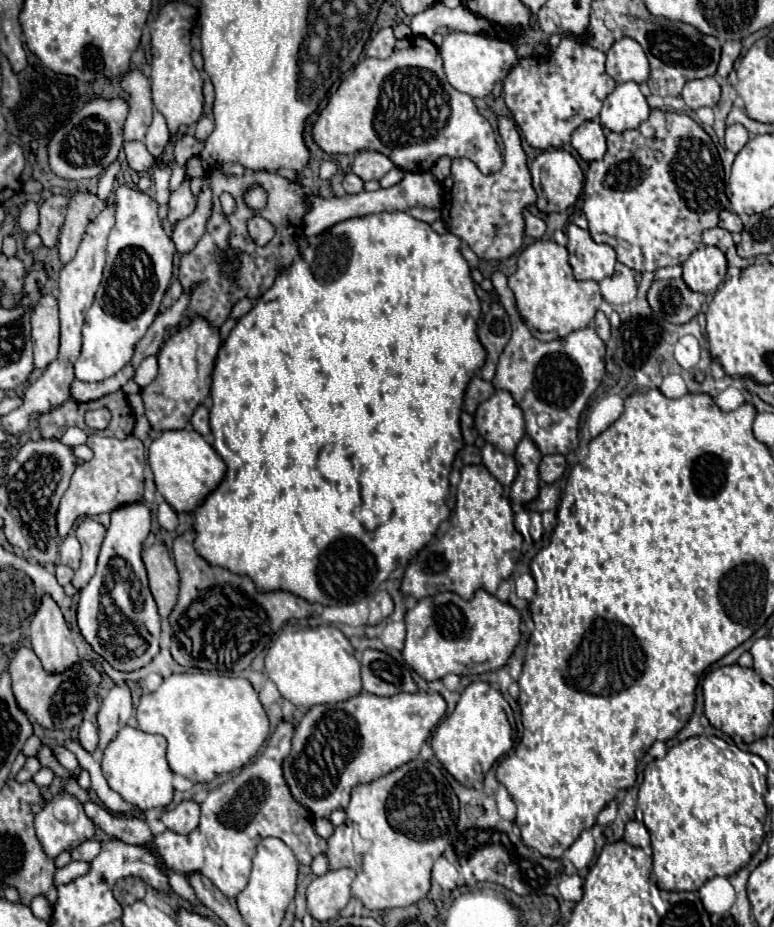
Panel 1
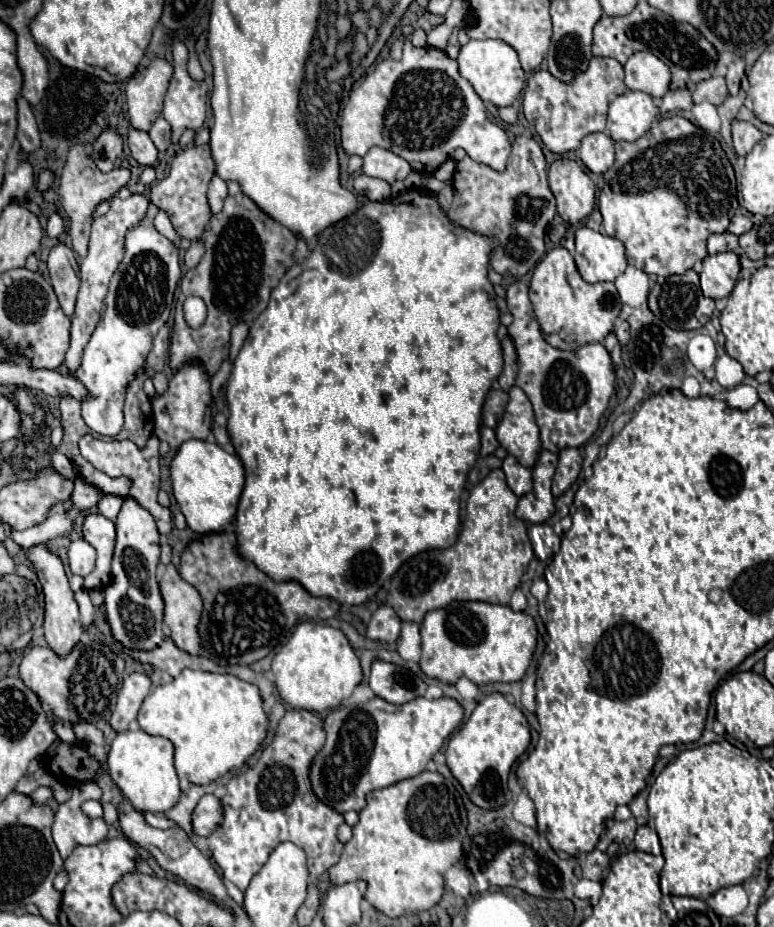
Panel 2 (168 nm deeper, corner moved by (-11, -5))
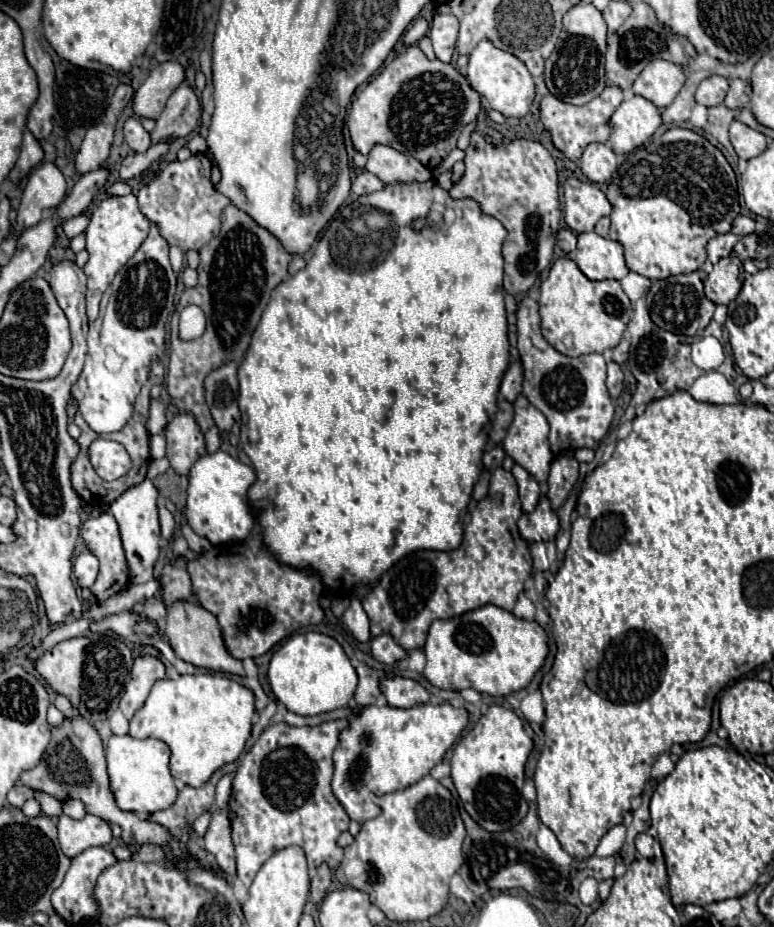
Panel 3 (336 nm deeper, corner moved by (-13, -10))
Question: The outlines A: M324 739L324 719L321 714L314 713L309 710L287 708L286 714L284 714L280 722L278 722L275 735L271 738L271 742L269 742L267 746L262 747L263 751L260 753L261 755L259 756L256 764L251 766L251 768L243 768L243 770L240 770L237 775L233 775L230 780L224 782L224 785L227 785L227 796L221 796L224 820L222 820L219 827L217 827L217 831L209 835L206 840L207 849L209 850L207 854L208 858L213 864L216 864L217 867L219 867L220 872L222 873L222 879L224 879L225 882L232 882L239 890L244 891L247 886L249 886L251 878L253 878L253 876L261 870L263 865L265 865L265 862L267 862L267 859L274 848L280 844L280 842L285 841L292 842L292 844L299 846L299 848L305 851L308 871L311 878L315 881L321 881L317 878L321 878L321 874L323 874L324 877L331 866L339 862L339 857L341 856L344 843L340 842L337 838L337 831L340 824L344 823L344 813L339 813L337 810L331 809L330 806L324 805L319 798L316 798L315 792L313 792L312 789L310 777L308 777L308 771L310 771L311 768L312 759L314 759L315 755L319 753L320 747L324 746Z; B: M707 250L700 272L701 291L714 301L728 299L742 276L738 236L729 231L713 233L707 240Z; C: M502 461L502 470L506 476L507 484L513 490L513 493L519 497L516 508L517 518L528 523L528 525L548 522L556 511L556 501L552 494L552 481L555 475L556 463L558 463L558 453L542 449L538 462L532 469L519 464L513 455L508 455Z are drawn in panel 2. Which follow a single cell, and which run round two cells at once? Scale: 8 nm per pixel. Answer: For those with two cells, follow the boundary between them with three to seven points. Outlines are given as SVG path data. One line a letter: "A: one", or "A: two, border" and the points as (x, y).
A: one
B: two, border (738, 252), (729, 250), (708, 255)
C: two, border (532, 469), (531, 490), (519, 497)

